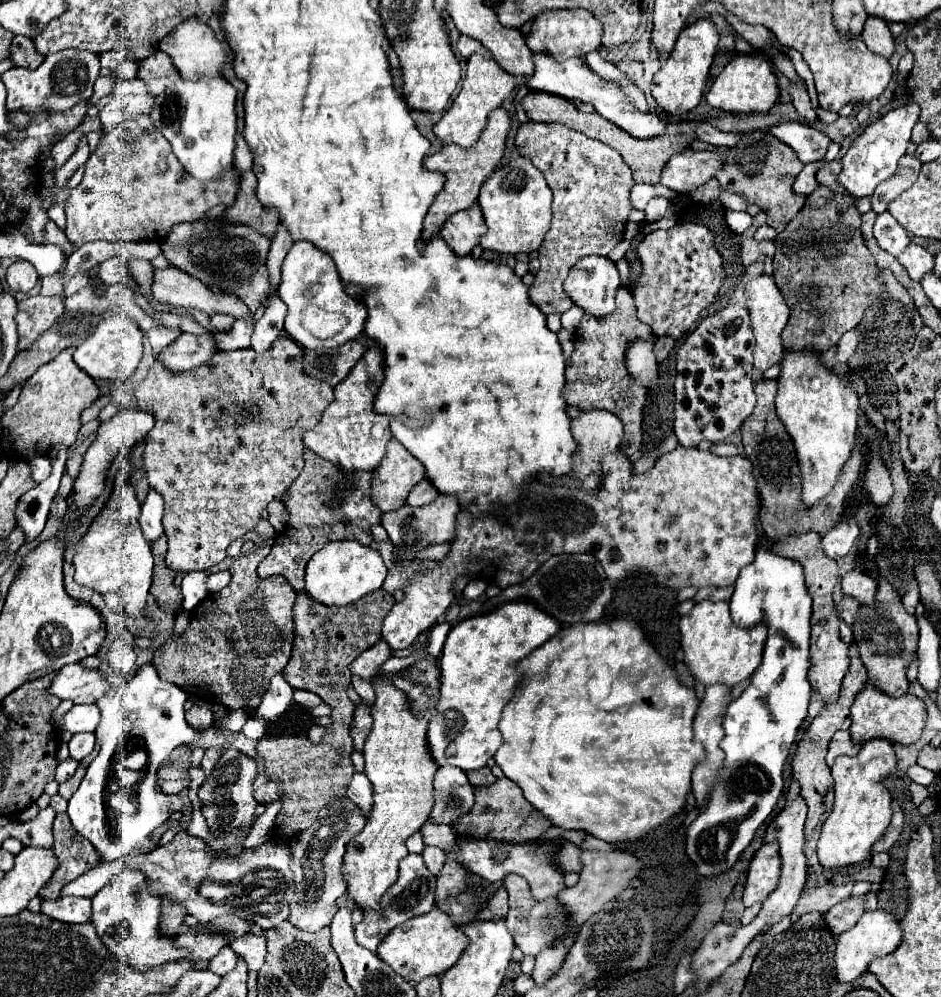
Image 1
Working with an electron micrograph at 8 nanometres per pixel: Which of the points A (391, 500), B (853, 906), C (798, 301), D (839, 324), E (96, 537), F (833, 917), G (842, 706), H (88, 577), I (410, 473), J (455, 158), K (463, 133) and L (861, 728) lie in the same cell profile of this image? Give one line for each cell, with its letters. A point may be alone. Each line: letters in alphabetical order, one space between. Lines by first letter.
A I
B F
C D
E H
G
J
K
L

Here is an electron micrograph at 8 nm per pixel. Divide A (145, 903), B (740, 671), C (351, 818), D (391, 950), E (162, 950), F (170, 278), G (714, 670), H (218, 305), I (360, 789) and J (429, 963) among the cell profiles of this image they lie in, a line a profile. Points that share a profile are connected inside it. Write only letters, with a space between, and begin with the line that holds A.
A E
B G
C
D J
F H
I

